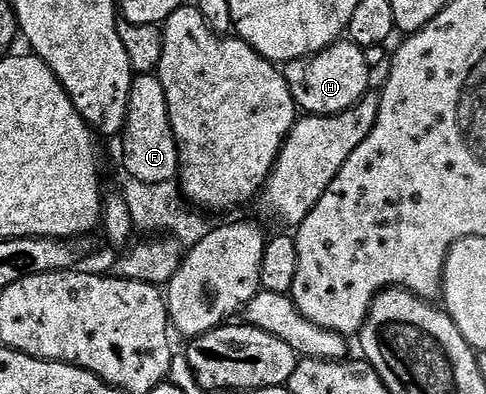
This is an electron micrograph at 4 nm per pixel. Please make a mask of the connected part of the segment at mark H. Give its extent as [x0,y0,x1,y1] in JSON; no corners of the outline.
[282,38,372,116]

